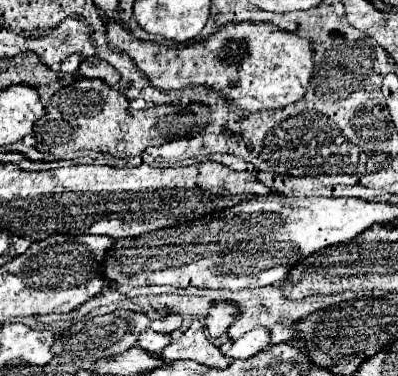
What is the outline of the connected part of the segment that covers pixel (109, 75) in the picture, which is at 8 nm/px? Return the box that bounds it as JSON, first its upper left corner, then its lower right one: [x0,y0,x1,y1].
[79,57,119,87]

